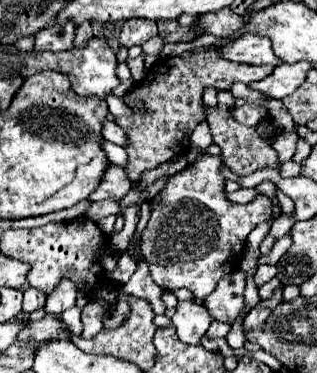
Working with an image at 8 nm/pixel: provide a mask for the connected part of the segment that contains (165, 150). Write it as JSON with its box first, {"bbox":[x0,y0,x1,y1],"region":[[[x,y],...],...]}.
{"bbox":[115,47,273,183],"region":[[[211,47],[201,53],[189,51],[173,59],[155,61],[151,71],[147,71],[145,79],[131,91],[131,95],[125,95],[129,107],[133,107],[141,99],[149,109],[149,115],[133,113],[131,117],[115,119],[117,125],[121,125],[129,135],[129,145],[127,145],[129,163],[125,171],[131,177],[131,181],[137,183],[145,169],[153,169],[169,161],[171,157],[189,151],[189,137],[193,129],[201,121],[205,121],[205,107],[201,105],[201,99],[207,87],[229,91],[233,83],[249,85],[253,81],[267,77],[271,71],[273,71],[271,65],[245,65],[245,63],[227,61],[225,57],[219,57],[217,47]]]}

